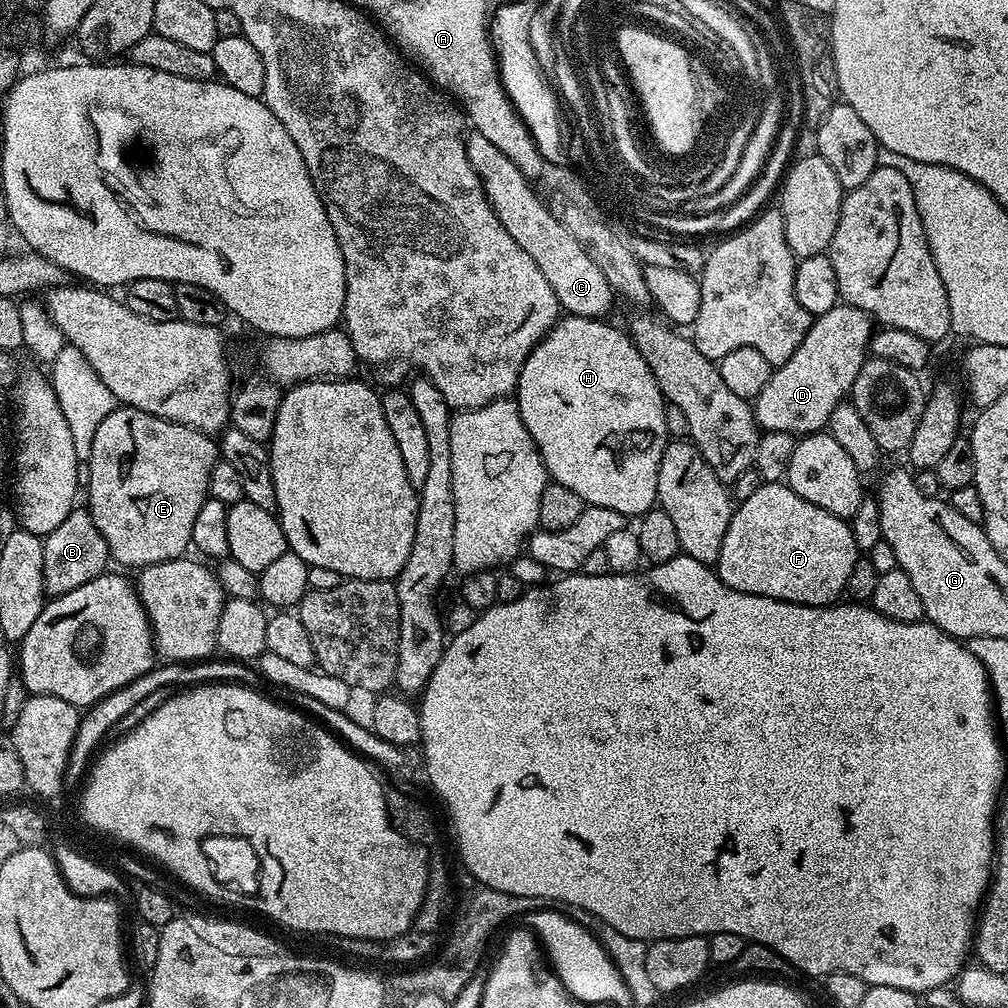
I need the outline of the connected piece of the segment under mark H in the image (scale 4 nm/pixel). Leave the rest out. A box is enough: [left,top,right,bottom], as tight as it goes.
[514,315,670,518]

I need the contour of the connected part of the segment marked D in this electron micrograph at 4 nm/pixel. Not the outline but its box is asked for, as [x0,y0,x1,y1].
[755,302,873,434]

